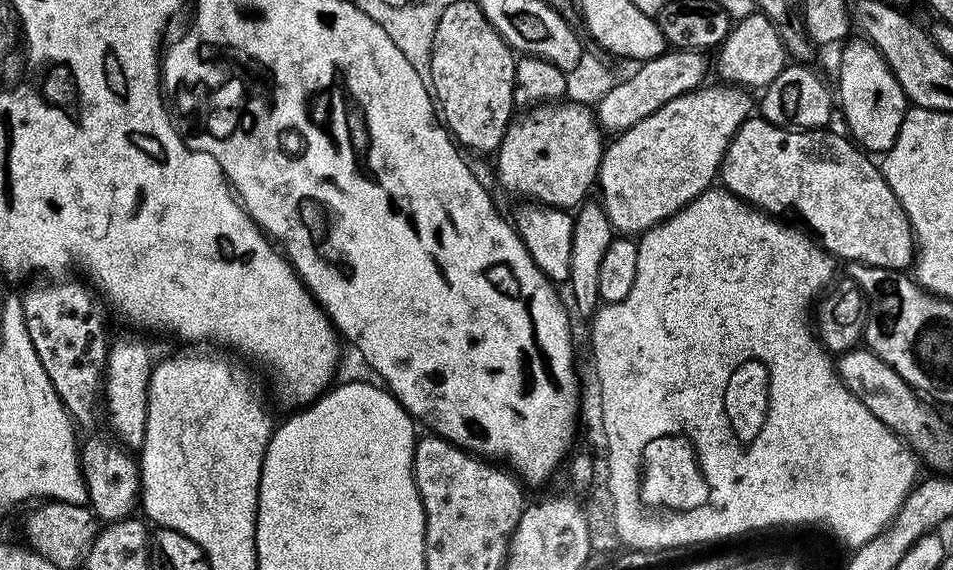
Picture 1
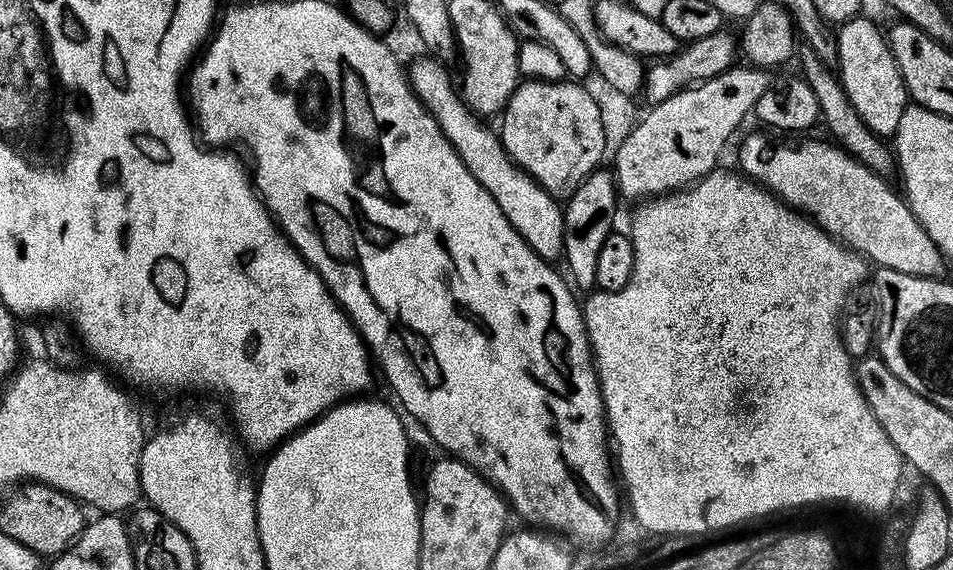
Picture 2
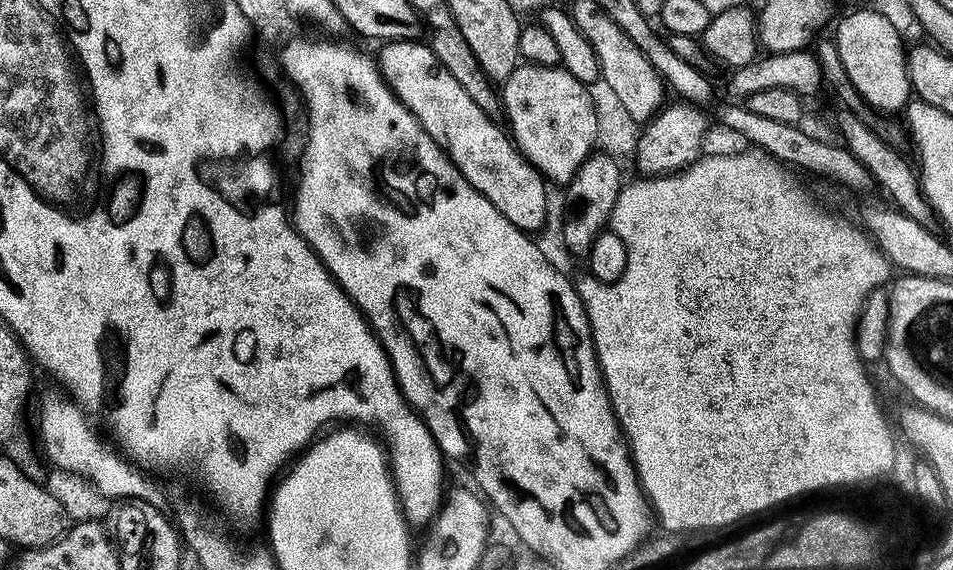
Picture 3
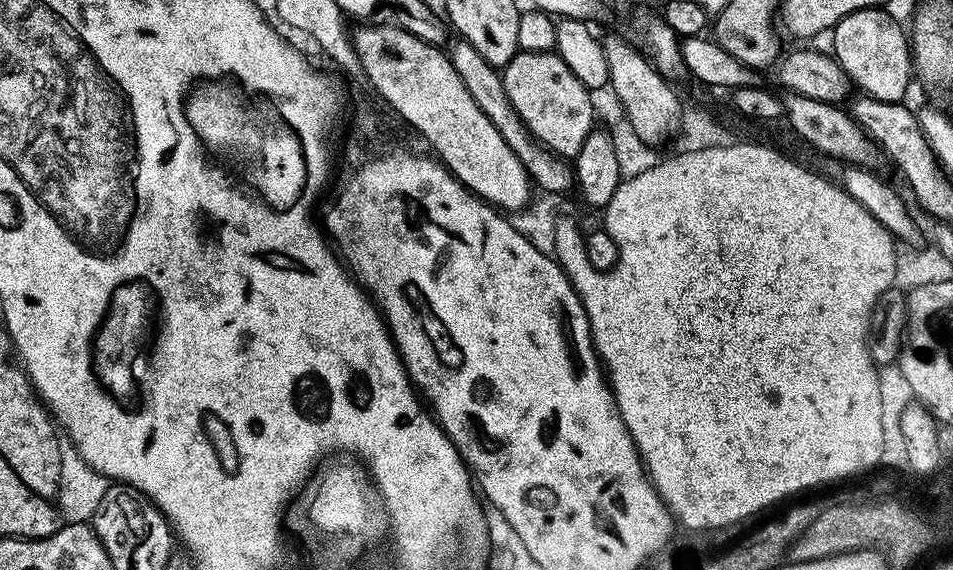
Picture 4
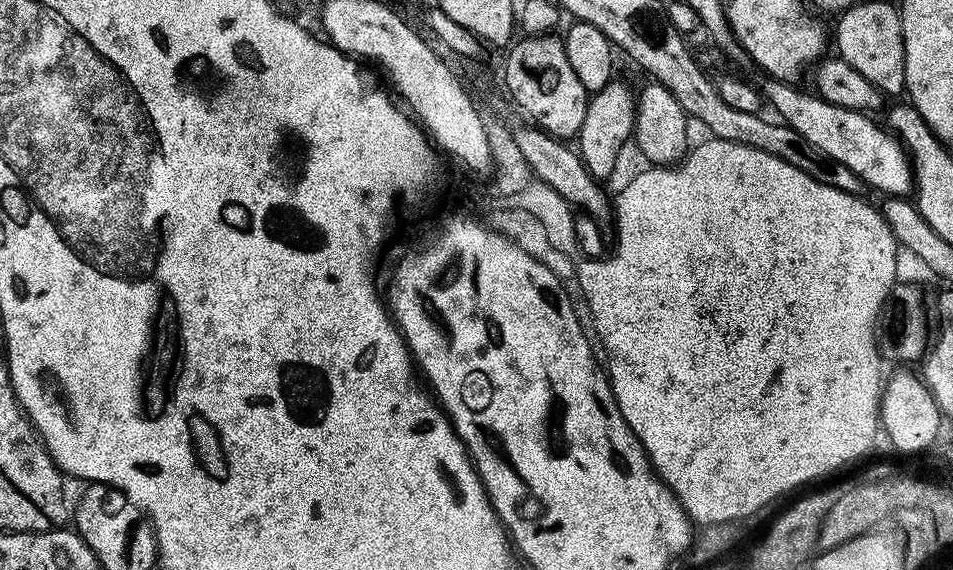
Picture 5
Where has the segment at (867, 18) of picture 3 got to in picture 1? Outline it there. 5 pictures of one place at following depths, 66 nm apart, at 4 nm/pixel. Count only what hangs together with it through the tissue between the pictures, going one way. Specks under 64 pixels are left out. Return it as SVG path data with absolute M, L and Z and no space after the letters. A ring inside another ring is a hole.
M849 39L843 45L844 53L840 56L838 108L839 111L840 108L844 111L844 120L848 123L847 131L851 139L869 154L883 154L894 146L898 130L902 130L902 122L910 105L886 58L882 58L882 54L869 40L855 39Z

